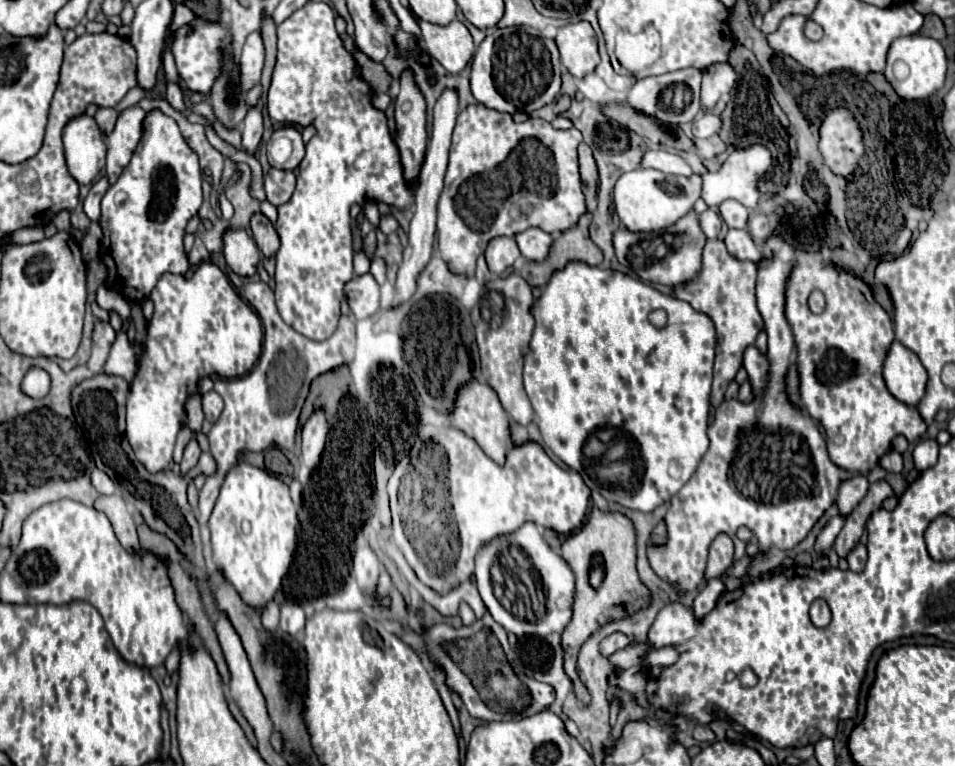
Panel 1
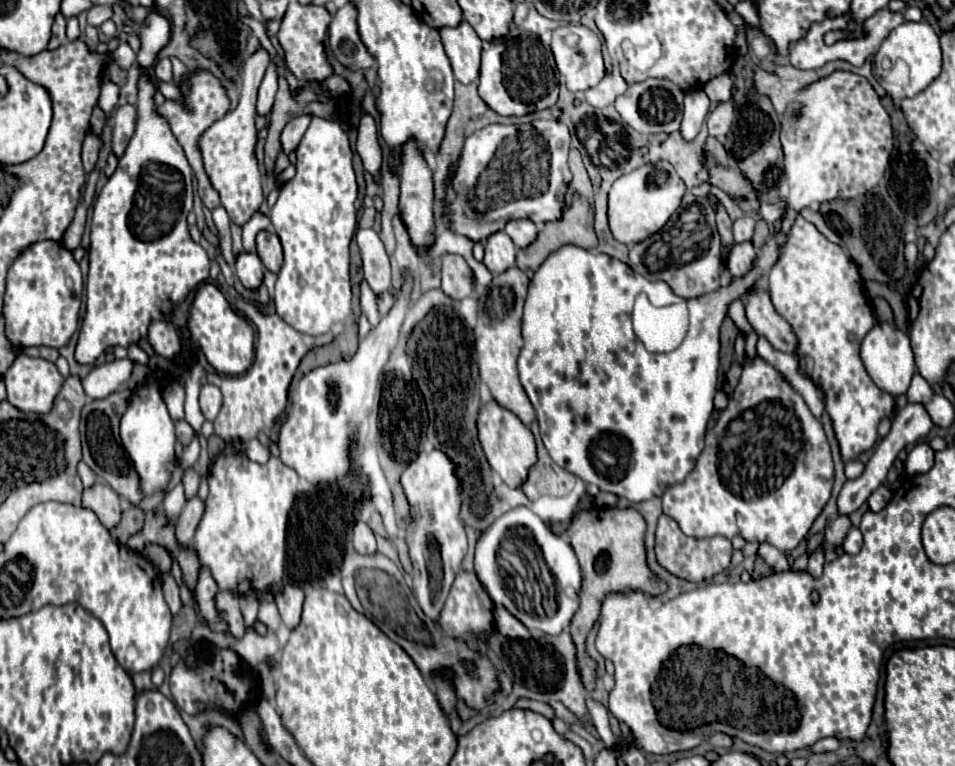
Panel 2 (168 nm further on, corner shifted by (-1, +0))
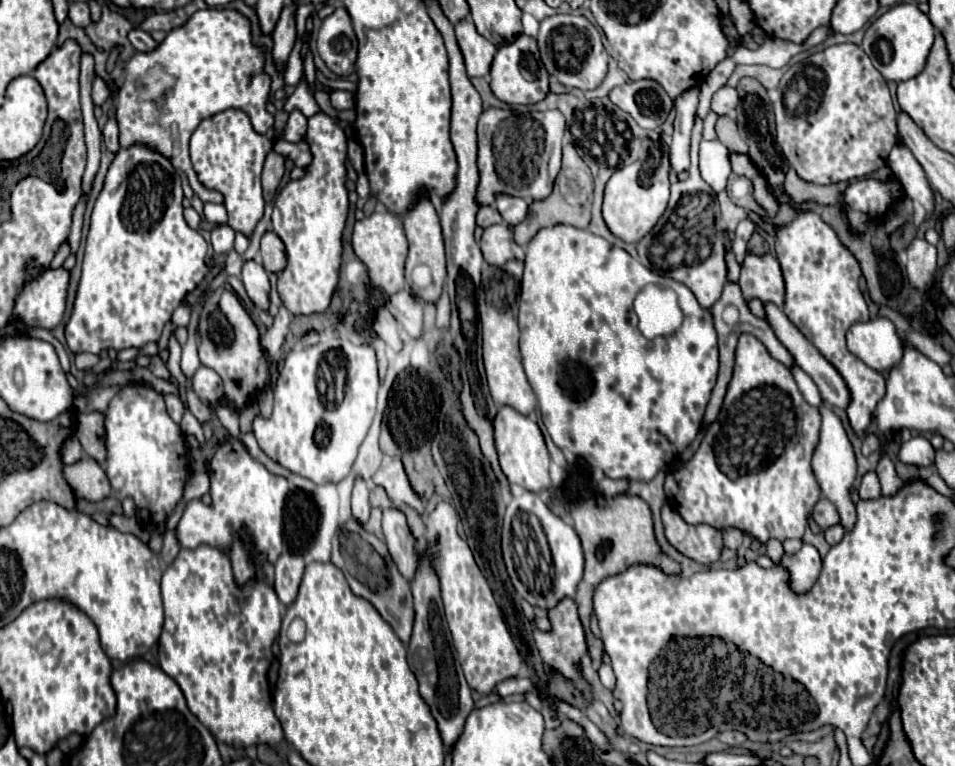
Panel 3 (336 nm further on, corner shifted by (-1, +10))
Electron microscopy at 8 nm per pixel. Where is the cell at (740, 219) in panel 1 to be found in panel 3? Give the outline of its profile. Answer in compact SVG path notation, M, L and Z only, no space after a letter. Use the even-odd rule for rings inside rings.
M749 218L741 220L739 226L737 226L737 230L735 230L735 236L733 236L733 248L735 248L735 244L747 244L753 232L755 232L753 222Z

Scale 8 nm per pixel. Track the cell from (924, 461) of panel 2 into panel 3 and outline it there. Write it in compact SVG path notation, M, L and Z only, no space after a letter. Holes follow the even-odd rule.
M915 436L907 442L901 444L899 450L899 460L905 464L915 464L915 466L931 466L935 458L935 450L931 446L931 442L923 436Z

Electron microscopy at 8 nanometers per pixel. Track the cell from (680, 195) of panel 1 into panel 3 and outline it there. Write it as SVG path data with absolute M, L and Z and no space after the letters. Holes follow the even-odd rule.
M657 142L651 144L639 160L629 166L615 170L605 186L603 198L603 220L607 228L623 242L637 244L645 234L653 230L657 220L663 216L669 202L669 154L667 146Z

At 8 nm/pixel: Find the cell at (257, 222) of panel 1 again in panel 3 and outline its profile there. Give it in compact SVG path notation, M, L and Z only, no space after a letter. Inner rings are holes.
M267 232L263 238L261 238L261 256L263 256L263 268L267 272L281 272L287 264L285 260L285 246L281 242L281 238L275 234L275 232Z

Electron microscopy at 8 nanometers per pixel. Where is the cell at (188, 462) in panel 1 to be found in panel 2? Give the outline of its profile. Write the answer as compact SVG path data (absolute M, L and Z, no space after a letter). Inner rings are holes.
M177 422L175 432L177 432L177 440L179 440L179 442L183 442L183 446L189 446L189 442L191 442L191 440L193 440L193 436L195 436L193 428L191 428L187 422Z

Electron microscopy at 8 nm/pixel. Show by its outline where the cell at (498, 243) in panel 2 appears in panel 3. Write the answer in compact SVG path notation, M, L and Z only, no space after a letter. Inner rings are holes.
M495 224L485 228L481 236L481 252L485 262L491 266L503 266L507 260L513 258L511 234L507 224Z

